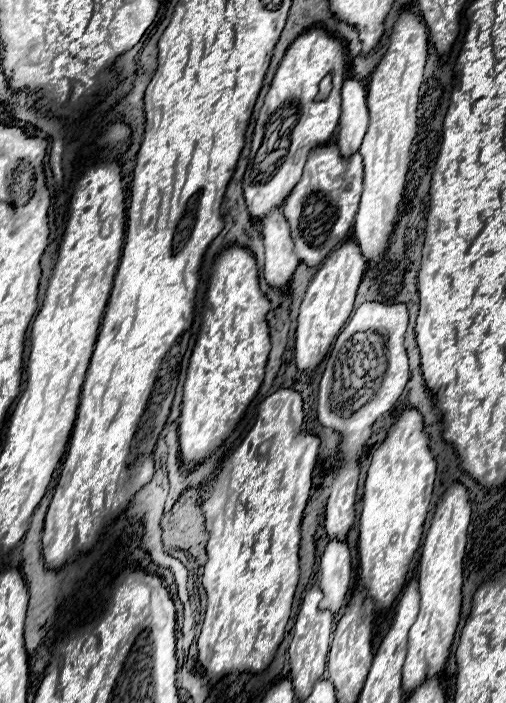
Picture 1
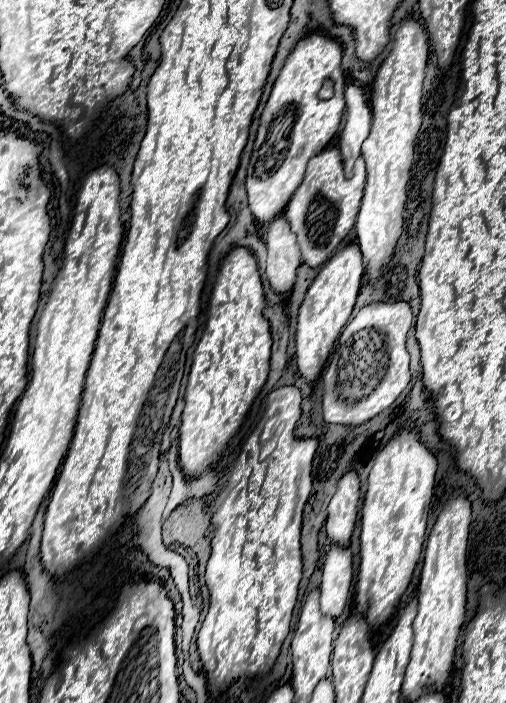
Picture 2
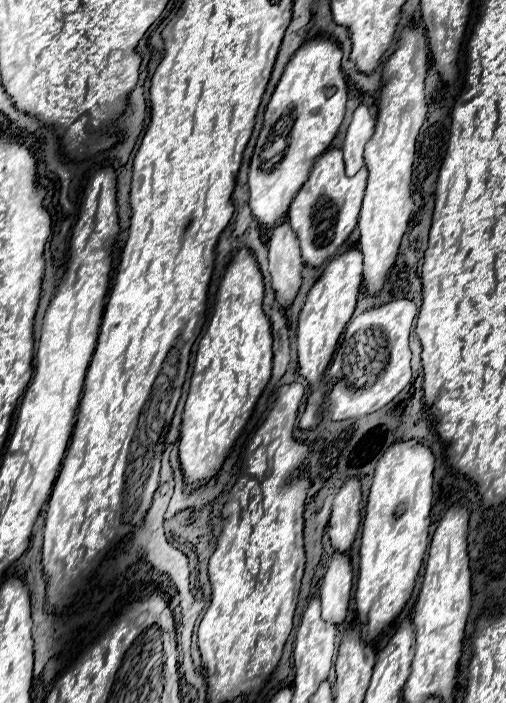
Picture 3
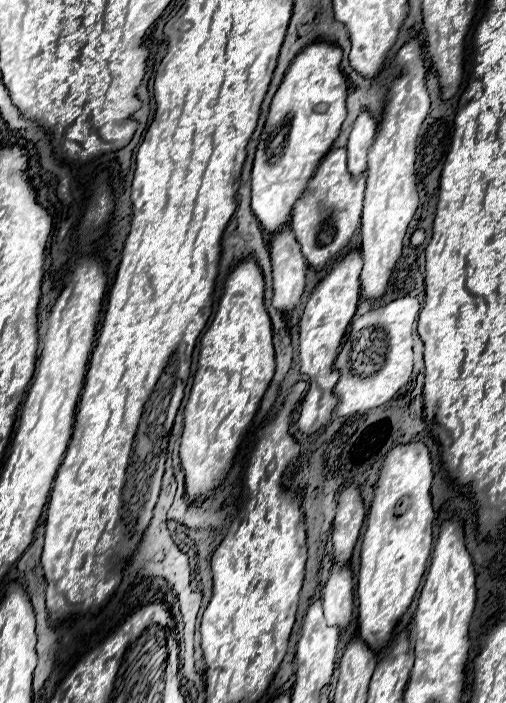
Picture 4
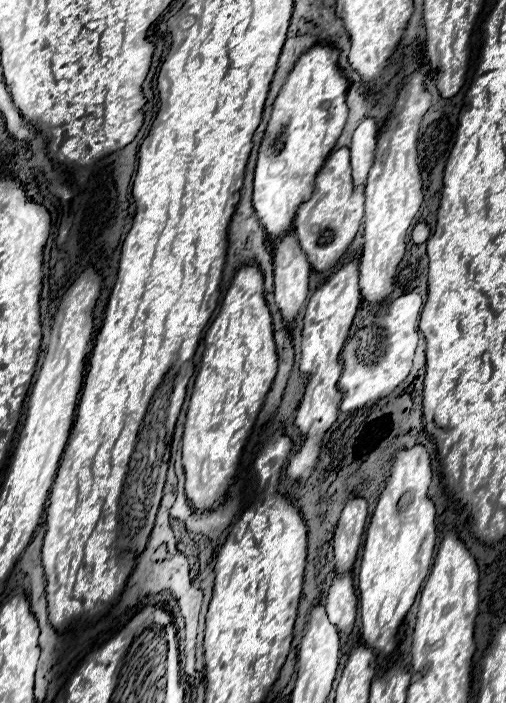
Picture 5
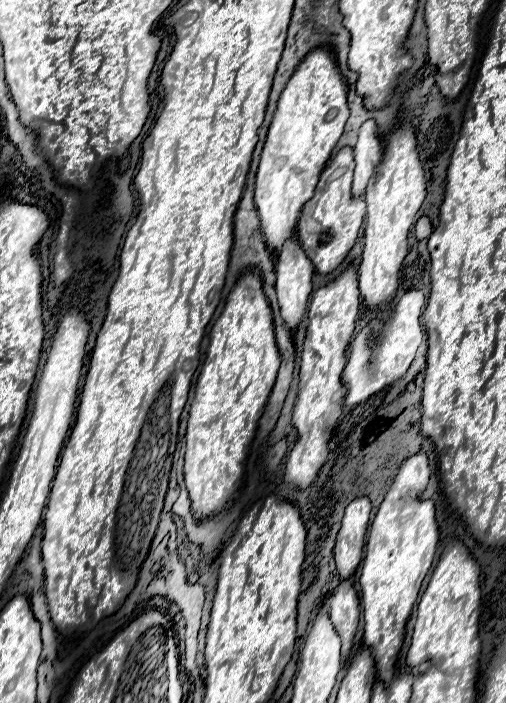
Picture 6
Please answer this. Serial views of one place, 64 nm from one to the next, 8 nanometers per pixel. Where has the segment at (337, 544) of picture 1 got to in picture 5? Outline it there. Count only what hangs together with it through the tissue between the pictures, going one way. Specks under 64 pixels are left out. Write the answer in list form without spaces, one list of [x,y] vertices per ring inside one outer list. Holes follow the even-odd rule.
[[[346,572],[342,576],[336,576],[328,588],[326,594],[326,614],[330,622],[338,628],[342,640],[352,632],[354,620],[356,620],[356,594],[354,594],[354,584],[352,584],[352,574]]]

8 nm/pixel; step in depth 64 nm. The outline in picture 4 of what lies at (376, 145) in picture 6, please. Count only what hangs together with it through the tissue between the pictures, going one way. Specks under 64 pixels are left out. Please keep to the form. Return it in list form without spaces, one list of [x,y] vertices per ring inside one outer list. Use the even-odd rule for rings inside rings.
[[[362,110],[352,126],[346,150],[348,150],[348,172],[358,176],[366,170],[366,156],[368,148],[372,146],[372,136],[376,134],[376,120],[370,116],[368,110]]]

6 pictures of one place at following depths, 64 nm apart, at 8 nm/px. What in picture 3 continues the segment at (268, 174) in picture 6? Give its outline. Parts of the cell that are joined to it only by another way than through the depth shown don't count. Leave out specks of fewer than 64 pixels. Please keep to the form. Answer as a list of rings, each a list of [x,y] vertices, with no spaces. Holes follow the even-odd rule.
[[[316,38],[316,40],[304,42],[294,52],[290,62],[286,64],[284,74],[266,106],[264,124],[262,124],[258,144],[256,144],[256,150],[252,156],[250,172],[248,172],[250,208],[252,208],[254,218],[260,224],[264,224],[266,228],[272,228],[272,224],[280,222],[286,216],[292,196],[296,196],[300,184],[304,184],[304,180],[308,178],[312,160],[328,150],[330,142],[334,140],[334,136],[342,124],[346,100],[348,100],[348,86],[346,86],[344,72],[340,68],[340,60],[342,60],[342,50],[328,40]],[[324,88],[336,88],[336,94],[332,98],[326,98]],[[284,114],[294,116],[294,126],[288,134],[288,150],[286,150],[284,158],[270,172],[262,172],[258,168],[258,154],[262,150],[272,126]]]

